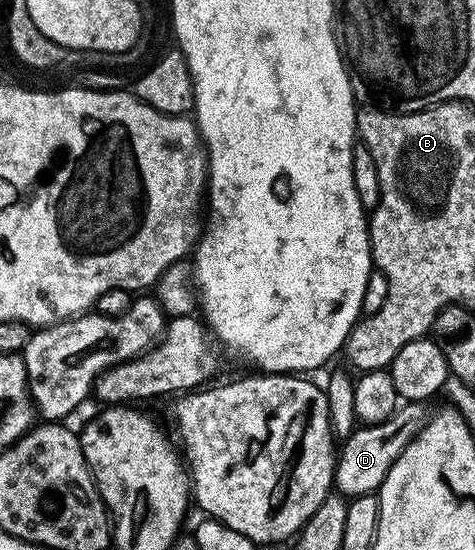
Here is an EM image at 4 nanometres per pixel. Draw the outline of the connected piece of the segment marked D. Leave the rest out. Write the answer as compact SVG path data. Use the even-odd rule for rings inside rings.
M404 402L397 407L390 418L377 424L365 424L353 428L349 436L343 437L336 457L336 478L334 488L345 498L371 496L379 493L390 466L406 450L406 446L418 435L430 412L423 403Z

